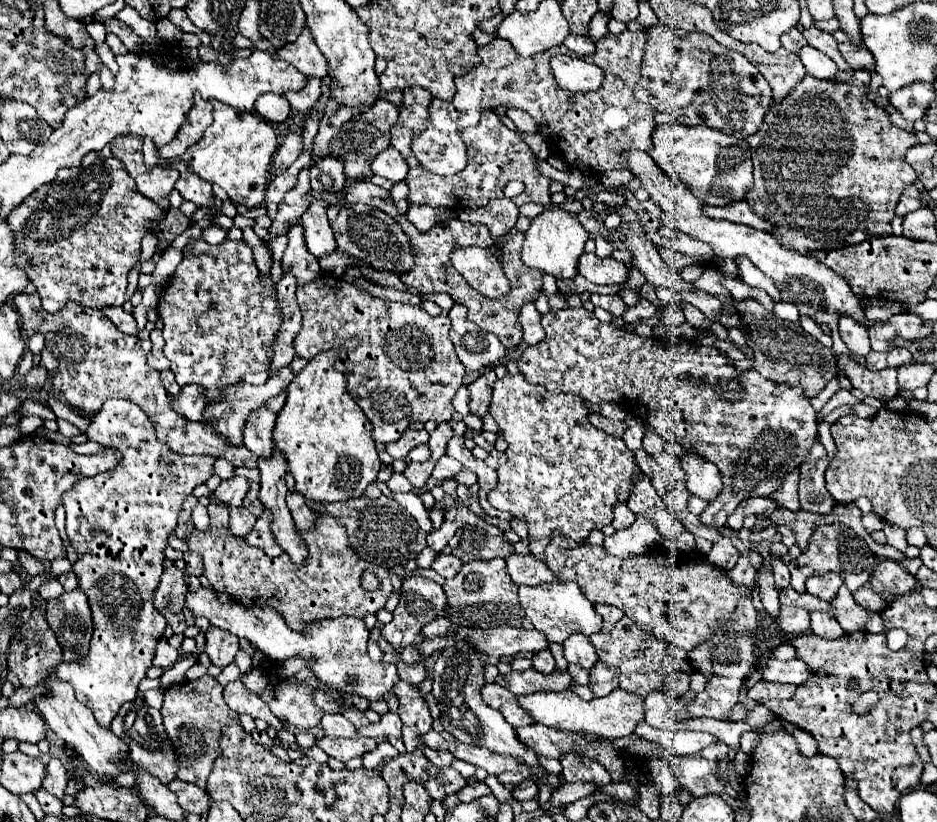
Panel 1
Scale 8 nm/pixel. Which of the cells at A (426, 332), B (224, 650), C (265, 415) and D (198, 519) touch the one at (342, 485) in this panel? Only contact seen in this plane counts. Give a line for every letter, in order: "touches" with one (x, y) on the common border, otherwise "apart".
A: touches (357, 404)
B: apart
C: touches (272, 432)
D: apart

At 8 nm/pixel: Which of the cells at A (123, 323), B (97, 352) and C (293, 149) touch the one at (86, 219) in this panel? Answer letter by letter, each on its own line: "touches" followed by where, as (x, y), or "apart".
A: touches (112, 305)
B: touches (65, 305)
C: apart

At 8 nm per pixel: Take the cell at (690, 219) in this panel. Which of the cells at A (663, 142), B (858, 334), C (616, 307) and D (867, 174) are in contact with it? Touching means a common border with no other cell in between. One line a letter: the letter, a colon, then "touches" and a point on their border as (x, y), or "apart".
A: touches (672, 180)
B: touches (855, 320)
C: apart
D: touches (788, 248)

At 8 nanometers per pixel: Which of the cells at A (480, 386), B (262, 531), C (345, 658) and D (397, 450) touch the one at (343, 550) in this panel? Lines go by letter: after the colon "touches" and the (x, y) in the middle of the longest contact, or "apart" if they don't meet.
A: apart
B: touches (260, 549)
C: touches (286, 620)
D: apart

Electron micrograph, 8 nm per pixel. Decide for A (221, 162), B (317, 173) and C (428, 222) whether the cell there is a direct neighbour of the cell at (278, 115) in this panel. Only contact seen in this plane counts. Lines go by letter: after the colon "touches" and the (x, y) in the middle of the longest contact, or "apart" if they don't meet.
A: touches (270, 122)
B: apart
C: apart

